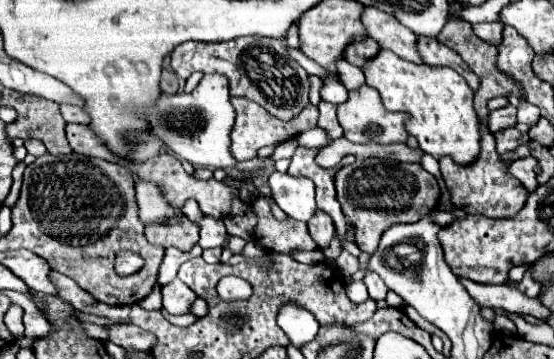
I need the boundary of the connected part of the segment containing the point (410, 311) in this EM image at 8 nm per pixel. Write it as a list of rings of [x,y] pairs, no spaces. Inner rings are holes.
[[[406,308],[404,312],[406,312],[406,316],[408,316],[412,322],[416,322],[416,324],[418,324],[422,330],[426,330],[426,332],[430,332],[430,334],[432,334],[432,330],[438,330],[434,324],[426,322],[426,320],[424,320],[424,318],[422,318],[422,316],[420,316],[420,314],[414,310],[414,308]]]

